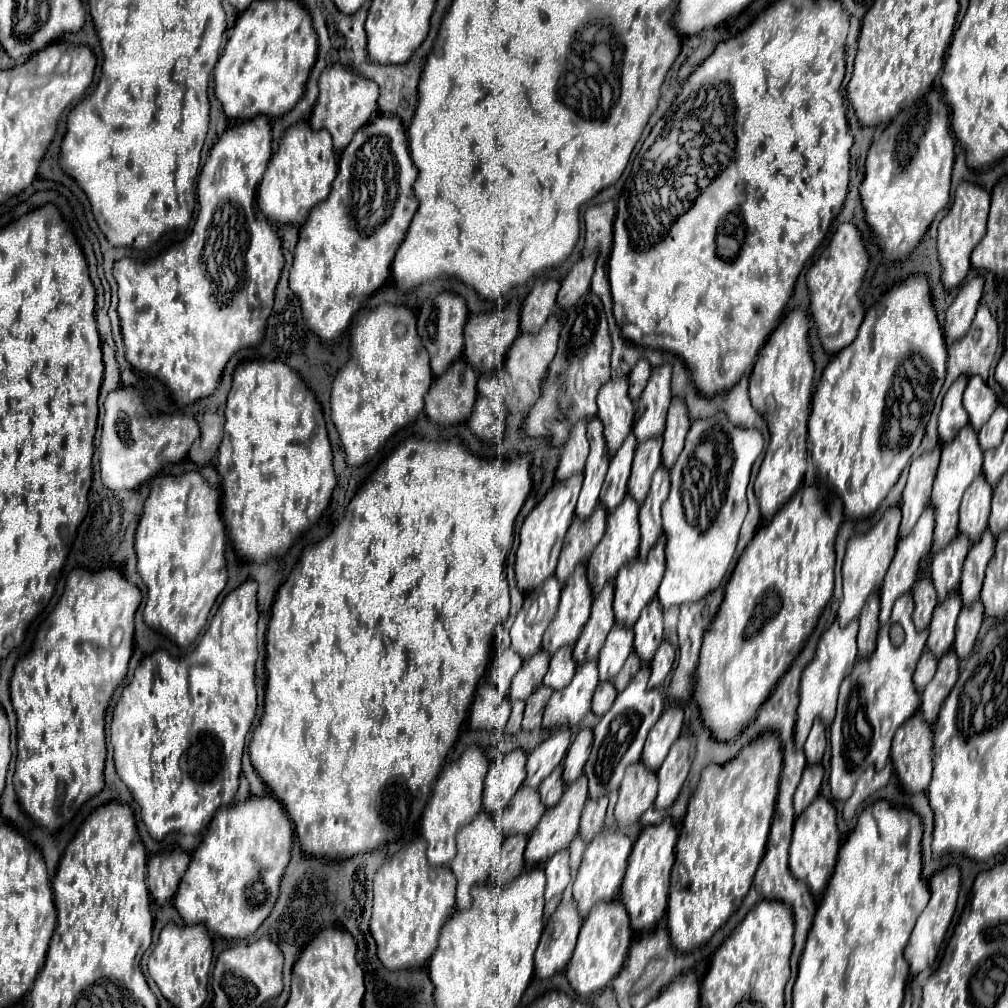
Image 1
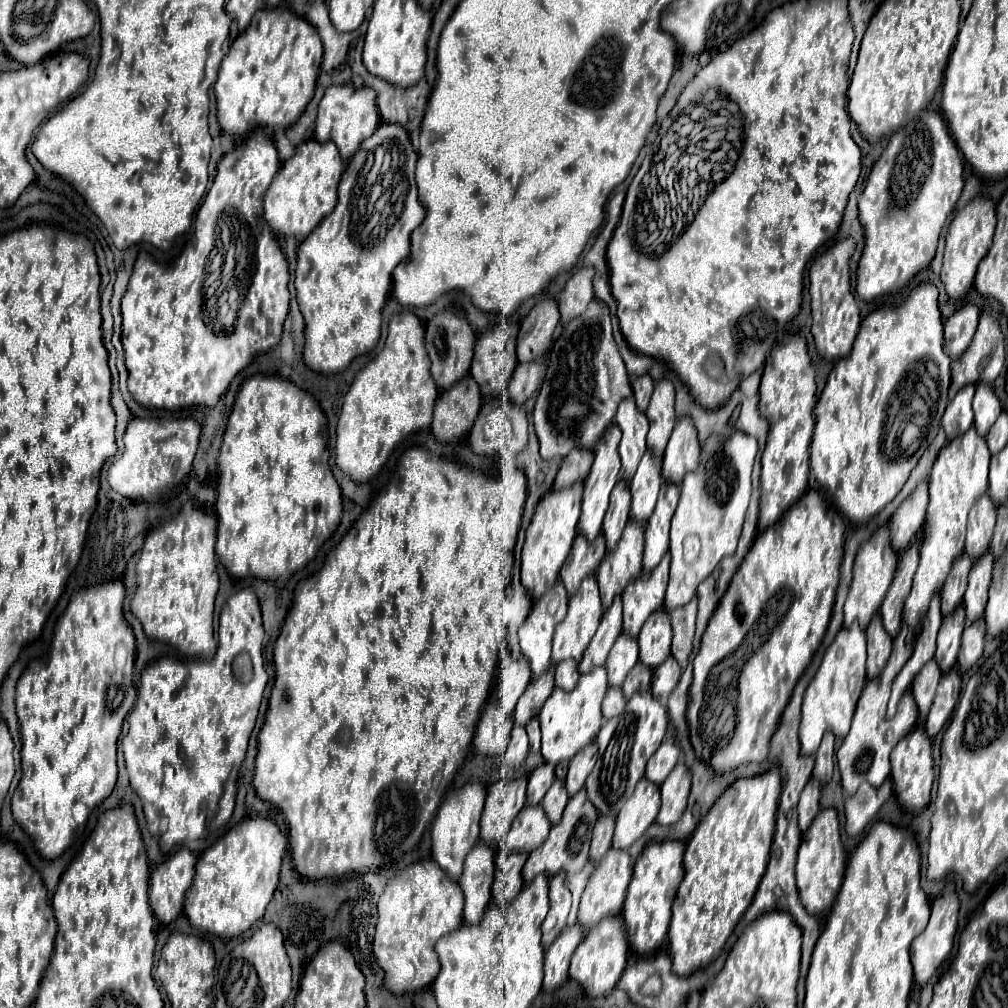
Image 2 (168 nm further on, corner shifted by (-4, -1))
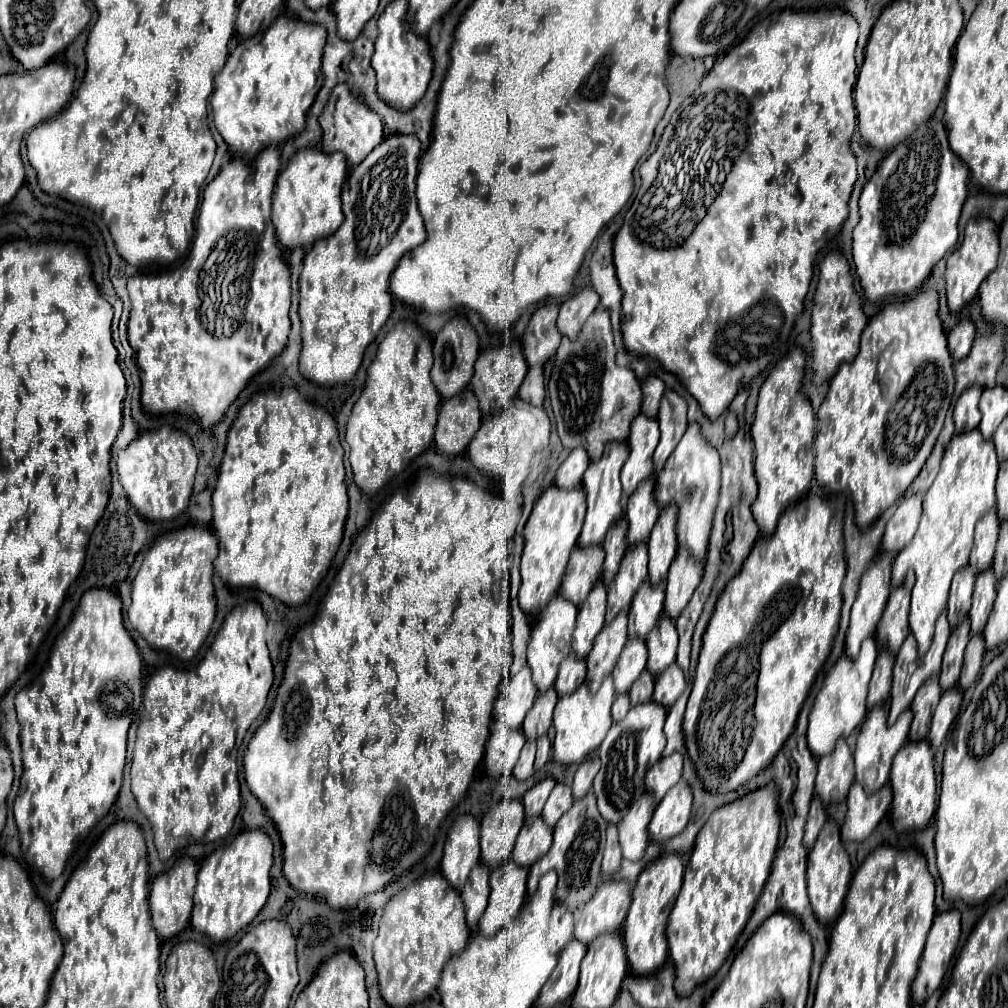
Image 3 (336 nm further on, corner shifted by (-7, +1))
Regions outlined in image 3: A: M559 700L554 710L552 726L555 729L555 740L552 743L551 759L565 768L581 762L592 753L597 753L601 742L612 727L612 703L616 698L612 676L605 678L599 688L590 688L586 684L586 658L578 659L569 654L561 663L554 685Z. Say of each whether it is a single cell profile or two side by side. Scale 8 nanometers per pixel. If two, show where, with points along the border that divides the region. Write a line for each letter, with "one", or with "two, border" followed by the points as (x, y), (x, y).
A: two, border (585, 682), (569, 694), (559, 696)

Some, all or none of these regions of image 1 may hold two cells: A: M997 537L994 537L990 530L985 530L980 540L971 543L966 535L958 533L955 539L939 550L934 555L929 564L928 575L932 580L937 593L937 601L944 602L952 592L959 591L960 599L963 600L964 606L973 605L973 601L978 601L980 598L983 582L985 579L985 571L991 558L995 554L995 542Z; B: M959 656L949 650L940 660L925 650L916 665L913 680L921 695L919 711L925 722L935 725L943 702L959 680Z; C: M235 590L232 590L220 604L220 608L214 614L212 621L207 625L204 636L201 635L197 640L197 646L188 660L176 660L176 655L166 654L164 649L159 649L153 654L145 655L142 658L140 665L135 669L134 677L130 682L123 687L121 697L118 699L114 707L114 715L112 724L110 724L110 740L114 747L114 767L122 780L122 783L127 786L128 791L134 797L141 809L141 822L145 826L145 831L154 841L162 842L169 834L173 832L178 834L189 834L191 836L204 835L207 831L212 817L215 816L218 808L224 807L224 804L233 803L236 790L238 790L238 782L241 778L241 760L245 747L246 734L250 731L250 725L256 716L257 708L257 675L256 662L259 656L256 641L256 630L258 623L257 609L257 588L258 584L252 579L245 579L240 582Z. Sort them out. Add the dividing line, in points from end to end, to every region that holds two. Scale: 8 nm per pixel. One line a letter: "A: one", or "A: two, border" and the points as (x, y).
A: two, border (971, 543), (962, 565), (958, 585), (959, 590)
B: two, border (937, 660), (935, 673), (920, 693)
C: one

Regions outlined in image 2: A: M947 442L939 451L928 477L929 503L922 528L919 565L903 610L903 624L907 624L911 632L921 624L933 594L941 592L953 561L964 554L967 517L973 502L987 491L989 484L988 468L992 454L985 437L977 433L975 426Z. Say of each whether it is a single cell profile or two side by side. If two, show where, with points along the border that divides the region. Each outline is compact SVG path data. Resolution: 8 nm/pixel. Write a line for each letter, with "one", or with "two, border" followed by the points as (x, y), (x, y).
A: one

